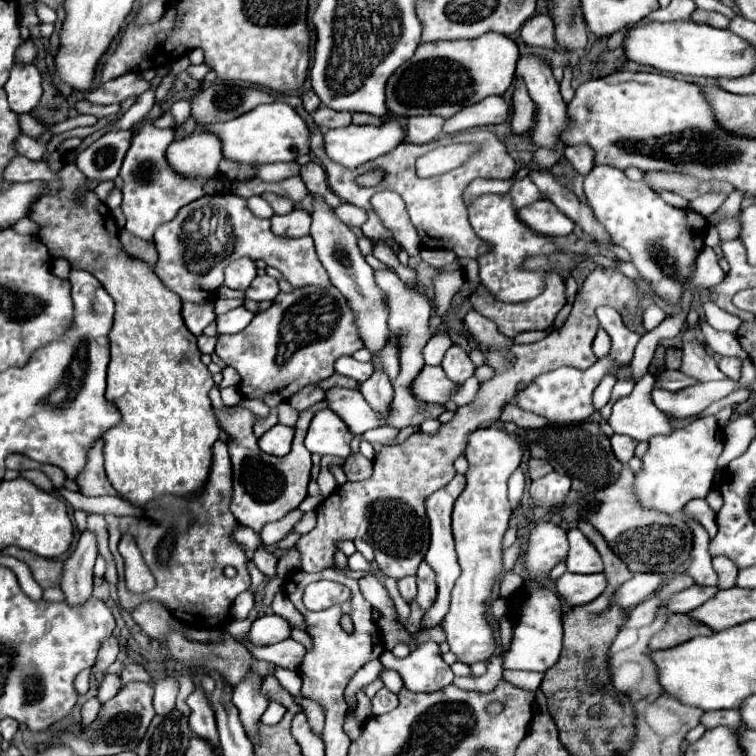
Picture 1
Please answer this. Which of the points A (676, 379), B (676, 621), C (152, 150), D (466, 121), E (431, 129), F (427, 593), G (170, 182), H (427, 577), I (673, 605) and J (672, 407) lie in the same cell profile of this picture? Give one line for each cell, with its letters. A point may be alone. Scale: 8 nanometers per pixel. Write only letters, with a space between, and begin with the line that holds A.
A
B
C G
D
E
F H
I
J

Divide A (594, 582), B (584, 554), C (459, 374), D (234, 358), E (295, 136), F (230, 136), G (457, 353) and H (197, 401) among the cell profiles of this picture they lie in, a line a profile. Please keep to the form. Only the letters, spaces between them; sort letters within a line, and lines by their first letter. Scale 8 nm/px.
A
B
C G
D
E F
H

